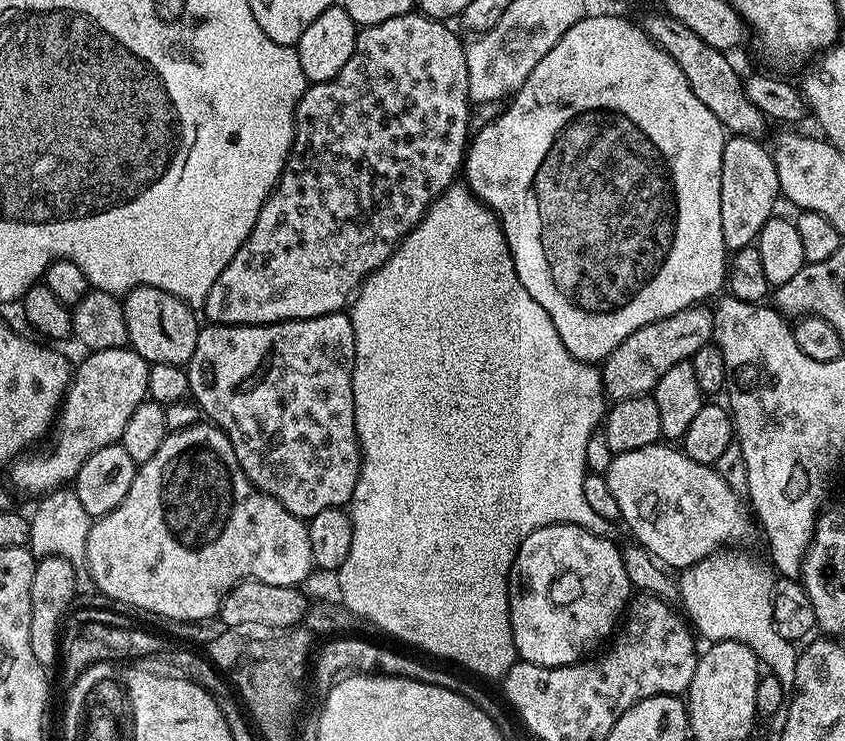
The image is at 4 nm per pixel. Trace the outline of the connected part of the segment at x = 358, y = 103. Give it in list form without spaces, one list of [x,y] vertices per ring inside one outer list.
[[[410,11],[405,16],[361,27],[356,33],[356,45],[354,54],[350,54],[350,62],[346,62],[346,66],[338,70],[333,80],[305,88],[302,98],[296,104],[296,136],[292,140],[292,151],[284,163],[280,181],[262,206],[258,222],[254,222],[254,230],[250,230],[246,242],[242,242],[238,254],[230,258],[226,270],[218,274],[218,282],[210,286],[210,294],[202,305],[205,321],[214,324],[281,324],[284,320],[305,320],[345,311],[353,297],[359,293],[364,279],[371,272],[378,271],[396,253],[400,241],[416,227],[432,201],[438,199],[450,185],[457,183],[470,143],[470,101],[464,53],[466,44],[465,41],[460,41],[448,26],[445,21]]]

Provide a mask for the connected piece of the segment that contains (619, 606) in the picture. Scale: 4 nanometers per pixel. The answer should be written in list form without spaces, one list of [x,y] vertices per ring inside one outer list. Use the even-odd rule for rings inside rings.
[[[548,524],[534,530],[534,534],[522,542],[512,567],[512,585],[508,594],[510,626],[516,655],[520,660],[551,668],[579,664],[581,660],[591,657],[605,643],[603,640],[608,635],[613,635],[634,592],[630,578],[626,578],[621,549],[614,545],[611,539],[595,537],[578,525],[570,524]]]

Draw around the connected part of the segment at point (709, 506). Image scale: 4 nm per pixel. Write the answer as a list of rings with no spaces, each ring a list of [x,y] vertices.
[[[657,442],[642,450],[615,453],[606,479],[610,494],[614,494],[618,501],[620,520],[628,523],[629,530],[636,535],[633,536],[635,543],[641,544],[669,569],[683,570],[729,546],[743,545],[740,543],[751,534],[752,528],[754,532],[754,516],[741,493],[731,488],[726,478],[716,473],[713,465],[694,462],[694,458],[687,456],[679,447]]]

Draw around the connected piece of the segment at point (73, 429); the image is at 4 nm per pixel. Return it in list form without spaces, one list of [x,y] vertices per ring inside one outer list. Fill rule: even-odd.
[[[131,346],[123,348],[89,351],[88,357],[74,368],[71,384],[64,403],[56,417],[54,437],[56,445],[52,452],[24,454],[11,465],[11,487],[18,491],[47,494],[75,481],[78,470],[102,446],[110,446],[120,441],[130,414],[148,396],[148,361],[137,354]]]

